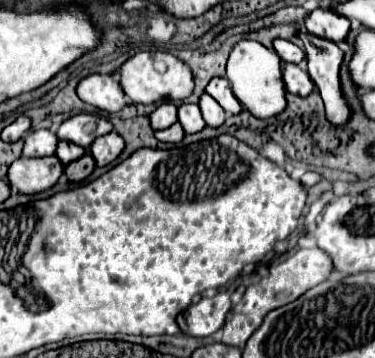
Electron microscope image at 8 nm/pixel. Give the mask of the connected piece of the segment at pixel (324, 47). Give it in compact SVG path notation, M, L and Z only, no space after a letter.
M300 29L296 35L304 43L308 75L312 77L324 99L326 119L334 125L344 125L350 117L350 109L342 97L340 79L338 79L340 63L344 59L342 49L336 43L326 41L322 37L314 37L304 29Z

